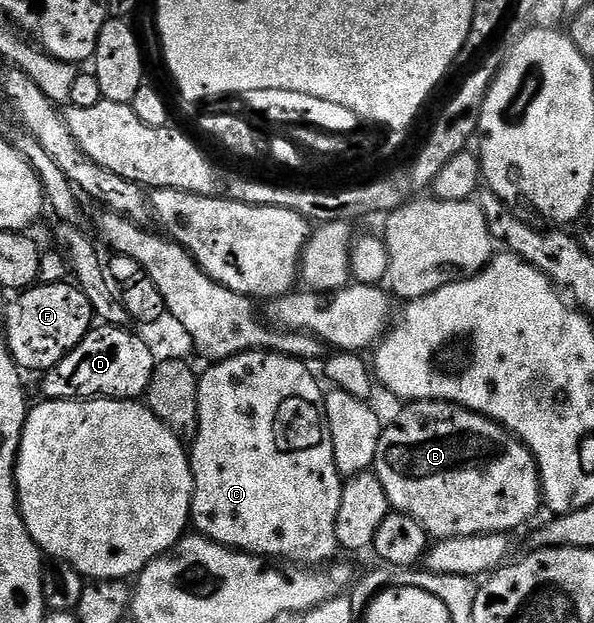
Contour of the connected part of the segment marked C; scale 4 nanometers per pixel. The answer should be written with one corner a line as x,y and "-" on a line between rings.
254,351
240,353
208,366
206,373
199,377
199,431
197,440
191,445
191,464
193,467
193,507
191,525
200,536
211,541
218,541
229,549
242,553
255,553
259,557
284,559
306,567
321,567
332,562
339,553
335,523
339,519
339,499
343,478
337,470
335,451
331,443
331,431
325,418
325,393
321,389
322,382
312,373
310,366
300,357
288,357
286,353
272,351

